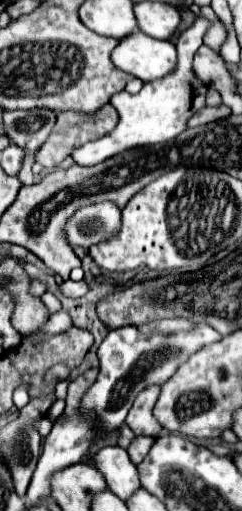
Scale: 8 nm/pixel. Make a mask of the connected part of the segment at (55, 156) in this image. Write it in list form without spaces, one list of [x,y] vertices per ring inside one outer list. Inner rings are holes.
[[[111,103],[103,105],[95,115],[61,111],[57,113],[57,123],[53,127],[53,133],[35,153],[35,161],[41,163],[45,169],[53,169],[65,157],[69,157],[71,149],[103,137],[115,125],[117,125],[117,111],[113,109]]]

